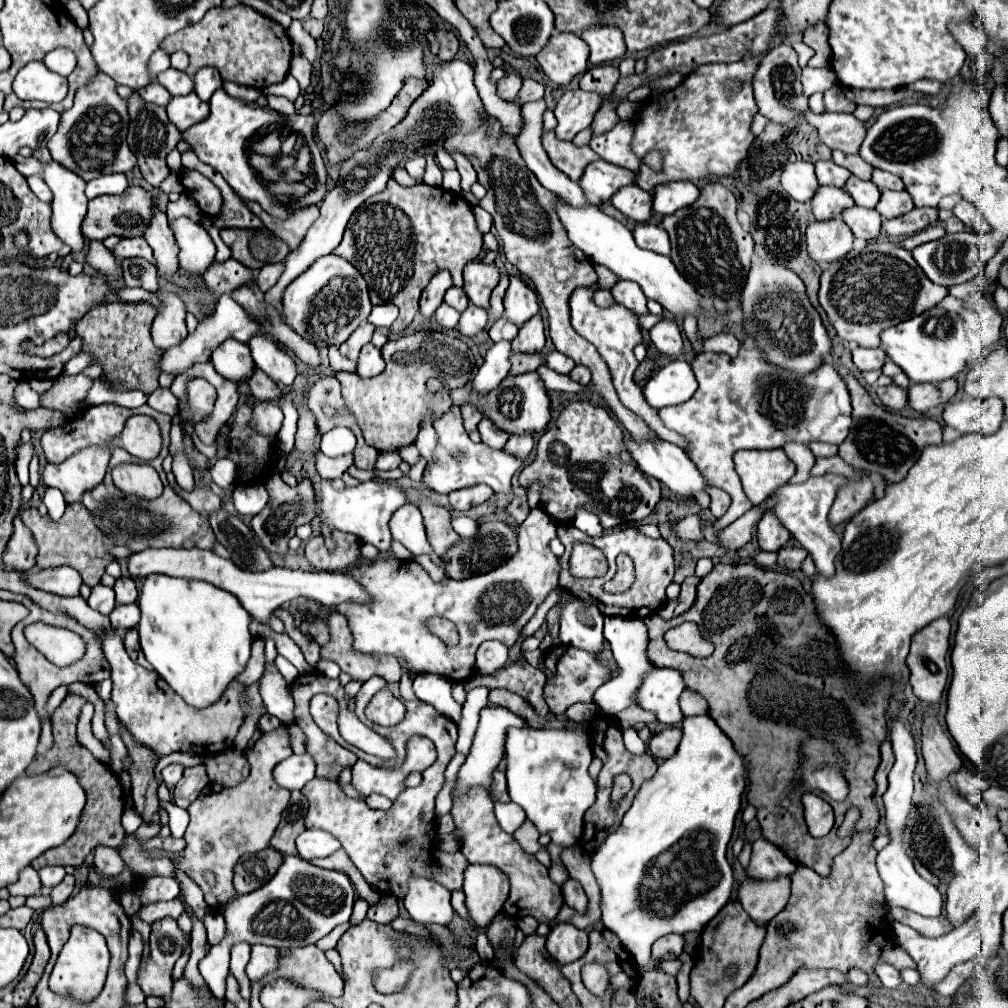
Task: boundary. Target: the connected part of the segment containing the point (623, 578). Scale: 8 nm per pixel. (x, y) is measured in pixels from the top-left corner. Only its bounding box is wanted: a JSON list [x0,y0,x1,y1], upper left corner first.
[604,554,634,592]

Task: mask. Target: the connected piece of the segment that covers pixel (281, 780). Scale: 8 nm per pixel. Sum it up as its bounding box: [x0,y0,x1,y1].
[273,754,315,790]

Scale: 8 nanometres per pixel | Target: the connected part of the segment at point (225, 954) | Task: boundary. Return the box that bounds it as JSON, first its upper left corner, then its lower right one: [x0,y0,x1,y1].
[199,856,355,1000]

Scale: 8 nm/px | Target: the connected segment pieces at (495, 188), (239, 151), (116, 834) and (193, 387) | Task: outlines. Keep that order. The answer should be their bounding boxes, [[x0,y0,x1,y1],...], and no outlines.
[[443,128,661,440],[183,88,291,216],[31,694,125,870],[179,378,217,428]]

